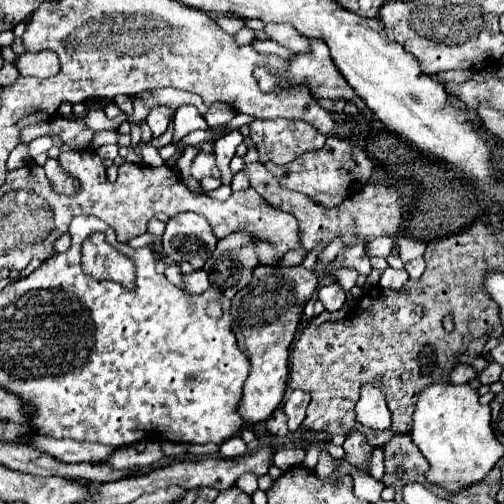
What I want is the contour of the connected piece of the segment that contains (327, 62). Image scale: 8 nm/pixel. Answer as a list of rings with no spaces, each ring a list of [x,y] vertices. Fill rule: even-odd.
[[[310,40],[310,44],[312,52],[298,54],[294,60],[290,60],[286,80],[290,84],[308,86],[314,98],[342,98],[346,102],[354,102],[358,110],[364,110],[364,100],[356,96],[354,88],[334,66],[328,46],[322,40]]]

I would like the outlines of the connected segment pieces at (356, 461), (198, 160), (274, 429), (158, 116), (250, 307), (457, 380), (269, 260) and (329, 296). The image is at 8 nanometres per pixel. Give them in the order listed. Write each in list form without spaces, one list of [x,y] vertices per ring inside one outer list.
[[[352,430],[348,436],[346,436],[346,442],[344,442],[344,458],[350,466],[362,470],[362,472],[368,472],[368,462],[372,458],[372,446],[366,442],[366,436],[358,430]]]
[[[198,152],[194,156],[194,164],[192,164],[192,178],[196,180],[202,180],[204,176],[212,176],[212,168],[216,166],[216,160],[214,156],[210,154],[204,154],[204,152]]]
[[[276,410],[268,420],[266,420],[266,428],[270,434],[274,436],[288,436],[288,426],[286,426],[288,416],[282,410]]]
[[[156,106],[156,108],[150,110],[148,126],[150,126],[154,138],[160,138],[166,132],[166,128],[168,128],[168,112],[170,110],[166,106]]]
[[[258,264],[252,270],[252,276],[254,280],[232,298],[232,330],[240,350],[252,362],[240,404],[240,416],[248,424],[266,420],[282,402],[288,380],[290,344],[302,318],[302,310],[322,280],[322,274],[306,270],[304,266],[280,268]]]
[[[460,364],[452,370],[452,384],[468,384],[474,378],[476,378],[476,372],[468,364]]]
[[[264,241],[256,242],[256,254],[260,256],[260,262],[262,264],[274,264],[274,254],[272,254],[272,246],[270,244],[264,244]]]
[[[332,284],[332,286],[324,286],[320,292],[320,302],[324,304],[326,312],[338,312],[342,306],[344,306],[344,290],[338,286],[338,284]]]

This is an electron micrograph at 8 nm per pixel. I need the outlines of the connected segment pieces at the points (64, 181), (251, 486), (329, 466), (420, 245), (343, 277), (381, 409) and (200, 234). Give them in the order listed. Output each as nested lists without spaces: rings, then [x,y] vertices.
[[[48,158],[44,170],[46,170],[46,176],[48,176],[48,180],[50,180],[50,184],[52,184],[52,188],[56,192],[62,192],[62,194],[76,194],[78,192],[76,178],[74,176],[68,176],[68,172],[64,172],[60,168],[60,162],[58,160]]]
[[[244,474],[236,482],[236,484],[245,484],[244,486],[237,486],[247,494],[252,495],[258,489],[258,477],[255,474]]]
[[[321,451],[318,458],[318,463],[314,469],[314,472],[318,478],[323,479],[324,477],[327,477],[334,472],[335,469],[336,464],[331,455],[327,451]]]
[[[402,236],[398,238],[398,246],[400,246],[400,260],[406,264],[410,262],[412,258],[418,258],[424,254],[424,242],[420,240],[412,240],[408,236]]]
[[[338,268],[334,274],[336,274],[340,286],[342,286],[346,292],[356,284],[356,278],[358,278],[358,272],[356,272],[356,270],[350,270],[350,268]]]
[[[372,384],[362,386],[362,394],[356,404],[356,420],[368,428],[390,428],[390,410],[380,388]]]
[[[192,212],[172,216],[162,236],[162,248],[170,262],[192,262],[196,270],[204,266],[208,256],[212,256],[216,242],[218,238],[214,236],[208,220]]]

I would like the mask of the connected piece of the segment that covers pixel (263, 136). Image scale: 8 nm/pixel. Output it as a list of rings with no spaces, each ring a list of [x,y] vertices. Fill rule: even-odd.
[[[254,120],[248,126],[260,164],[272,162],[284,166],[308,150],[322,148],[326,142],[324,134],[302,120]]]

